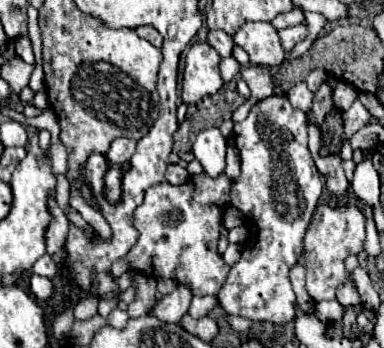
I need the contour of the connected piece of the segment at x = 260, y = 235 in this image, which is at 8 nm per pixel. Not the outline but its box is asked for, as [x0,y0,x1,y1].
[218,96,324,324]

